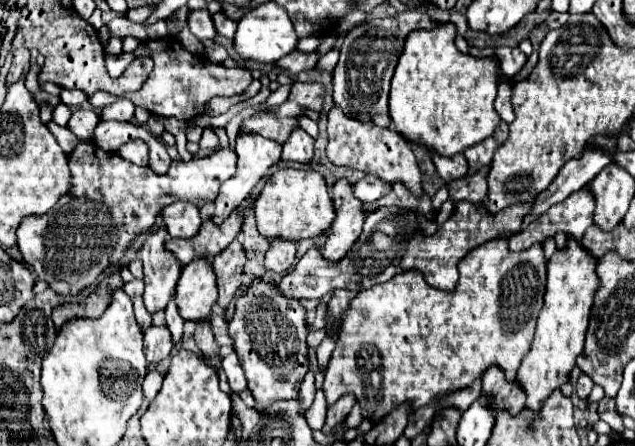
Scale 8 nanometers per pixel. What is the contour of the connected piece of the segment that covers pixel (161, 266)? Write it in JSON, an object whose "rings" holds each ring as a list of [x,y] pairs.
{"rings":[[[156,229],[144,241],[140,251],[140,259],[144,263],[144,307],[150,315],[164,311],[170,299],[174,297],[174,289],[180,277],[178,259],[164,249],[166,229]]]}

